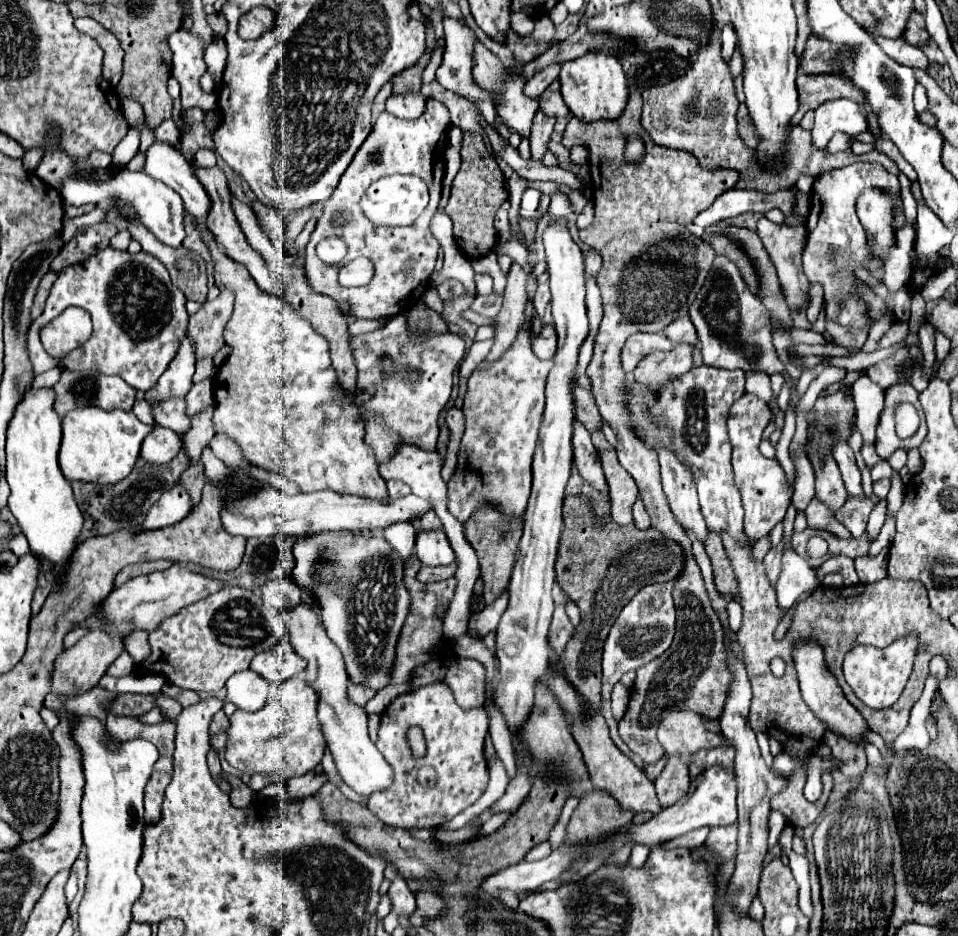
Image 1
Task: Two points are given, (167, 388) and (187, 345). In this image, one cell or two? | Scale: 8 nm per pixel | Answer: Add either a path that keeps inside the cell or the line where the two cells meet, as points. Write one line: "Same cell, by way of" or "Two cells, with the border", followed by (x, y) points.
Same cell, by way of (164, 381), (169, 375)

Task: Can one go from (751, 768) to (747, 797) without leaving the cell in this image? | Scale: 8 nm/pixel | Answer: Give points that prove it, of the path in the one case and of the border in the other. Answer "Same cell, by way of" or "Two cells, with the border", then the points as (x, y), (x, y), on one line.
Same cell, by way of (748, 783)

